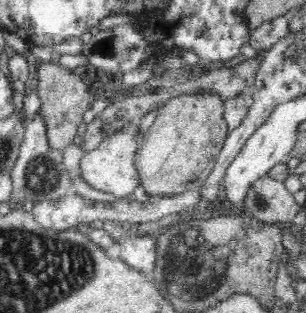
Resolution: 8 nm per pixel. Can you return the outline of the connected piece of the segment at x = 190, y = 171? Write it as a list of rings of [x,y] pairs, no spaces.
[[[211,87],[178,94],[159,106],[158,115],[147,128],[135,156],[141,186],[149,197],[171,196],[203,188],[229,133],[224,112],[224,100]]]

